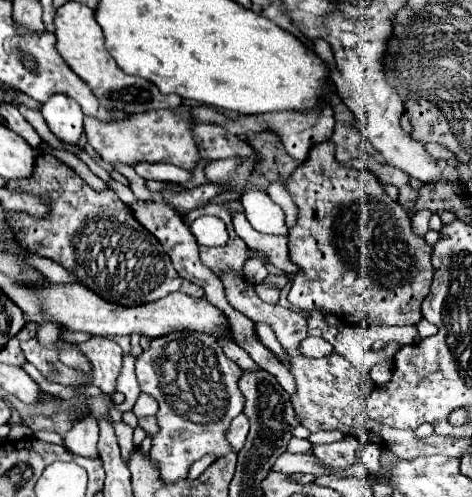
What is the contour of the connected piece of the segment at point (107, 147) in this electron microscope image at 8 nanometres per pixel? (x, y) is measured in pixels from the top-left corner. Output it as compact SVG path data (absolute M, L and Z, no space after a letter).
M187 104L171 110L129 114L127 118L117 120L97 120L93 116L85 116L83 122L89 144L107 164L135 166L137 162L169 162L185 170L195 170L199 164L199 146L193 140L195 134L191 126L191 106Z

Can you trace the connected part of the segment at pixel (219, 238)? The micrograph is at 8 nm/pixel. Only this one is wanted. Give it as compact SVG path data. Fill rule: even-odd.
M201 216L191 222L191 232L203 246L225 246L227 244L227 228L225 222L217 216Z

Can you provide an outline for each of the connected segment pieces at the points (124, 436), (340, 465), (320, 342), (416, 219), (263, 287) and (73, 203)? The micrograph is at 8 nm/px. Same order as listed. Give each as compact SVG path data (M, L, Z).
M113 422L113 428L115 428L117 440L119 440L121 458L123 458L125 464L129 464L129 456L131 456L131 452L135 450L135 444L133 444L133 428L129 428L129 426L123 424L123 422Z
M347 436L341 442L333 444L313 444L313 456L327 468L329 474L339 476L339 478L349 478L347 470L355 464L359 464L359 450L361 442L355 436Z
M309 336L305 342L301 342L301 350L309 358L323 358L323 356L333 352L333 346L323 338L311 338Z
M417 210L413 216L413 232L425 236L425 232L429 230L429 218L431 218L429 210Z
M267 282L255 284L255 292L261 296L261 300L265 300L265 302L269 302L269 304L277 304L277 302L279 302L279 296L281 296L281 288L271 286L271 284L267 284Z
M45 154L43 164L45 164L43 166L45 174L37 172L37 180L33 180L33 182L31 180L29 182L5 182L5 188L13 190L13 192L41 190L37 194L37 198L49 206L49 214L45 214L43 218L31 216L27 212L17 212L17 210L7 212L7 224L15 230L17 240L21 242L23 248L55 260L57 264L67 268L71 274L75 274L81 284L85 284L97 296L101 296L103 300L109 300L113 304L139 306L139 304L147 304L147 302L159 300L171 292L181 292L181 290L195 298L203 296L201 288L185 282L185 278L181 278L177 274L177 270L173 268L171 258L163 250L161 242L147 228L143 228L137 222L137 218L133 216L133 210L127 204L123 204L113 190L95 192L73 168L69 168L67 164L63 164L61 160L57 160L51 154Z

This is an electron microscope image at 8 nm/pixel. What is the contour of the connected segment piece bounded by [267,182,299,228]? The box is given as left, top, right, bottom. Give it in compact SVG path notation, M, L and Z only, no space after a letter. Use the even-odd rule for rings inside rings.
M273 182L269 188L267 188L269 196L283 208L285 212L285 226L287 228L293 228L295 222L297 222L297 216L299 216L299 210L293 202L293 196L291 192L285 188L285 182Z

